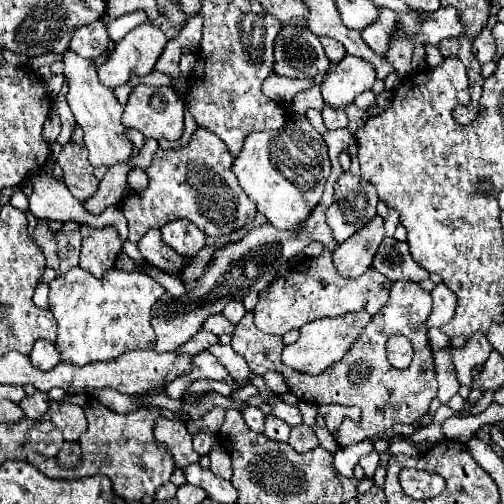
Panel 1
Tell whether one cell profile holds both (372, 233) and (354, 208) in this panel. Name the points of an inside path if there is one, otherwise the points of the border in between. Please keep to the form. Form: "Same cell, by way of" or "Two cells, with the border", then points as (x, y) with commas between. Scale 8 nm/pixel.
Two cells, with the border (339, 244), (344, 243), (346, 239), (355, 235), (377, 216)

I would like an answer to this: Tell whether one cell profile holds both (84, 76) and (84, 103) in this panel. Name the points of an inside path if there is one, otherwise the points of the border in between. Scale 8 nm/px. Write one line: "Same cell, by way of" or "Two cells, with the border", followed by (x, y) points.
Same cell, by way of (82, 89)

